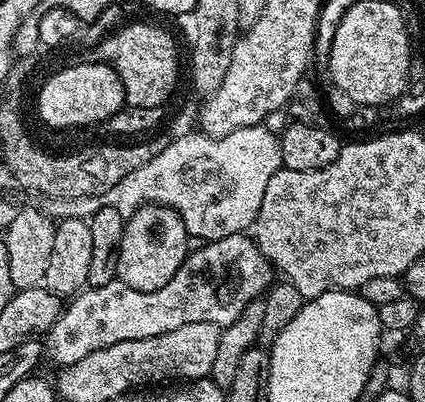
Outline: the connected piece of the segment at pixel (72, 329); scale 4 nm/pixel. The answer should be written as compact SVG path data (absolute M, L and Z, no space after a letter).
M239 233L232 237L224 237L223 239L207 242L205 245L199 247L202 247L199 251L191 250L189 254L187 254L186 262L180 265L180 269L176 269L176 277L172 277L172 281L168 281L168 285L160 285L160 289L156 289L155 291L132 289L128 285L124 285L119 278L113 279L108 285L90 287L89 289L79 291L77 295L73 296L73 298L63 306L62 316L54 322L52 329L46 332L44 336L45 358L47 360L51 359L56 365L55 368L61 369L68 365L76 365L76 361L82 360L83 357L88 357L88 353L92 353L96 349L108 349L108 345L116 345L120 341L136 341L137 339L147 339L148 337L160 337L172 329L180 329L180 325L192 325L196 321L208 321L209 323L225 325L236 321L236 317L240 317L240 313L244 313L247 305L259 302L275 282L276 272L274 266L266 260L264 253L260 253L257 243L254 242L249 234Z

